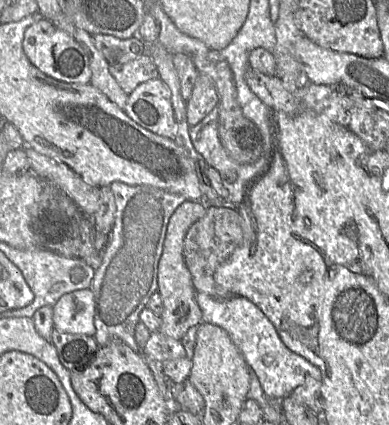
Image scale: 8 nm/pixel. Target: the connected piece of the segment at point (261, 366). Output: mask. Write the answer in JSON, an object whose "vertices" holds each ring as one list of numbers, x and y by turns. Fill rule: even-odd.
{"vertices":[[197,291,195,298,202,311,202,322,216,325,227,332,241,352,250,372,257,376,264,395,269,400,283,400,295,388,305,384,307,379,321,381,320,369,290,351,280,339,272,322,250,300,239,296,220,300]]}

